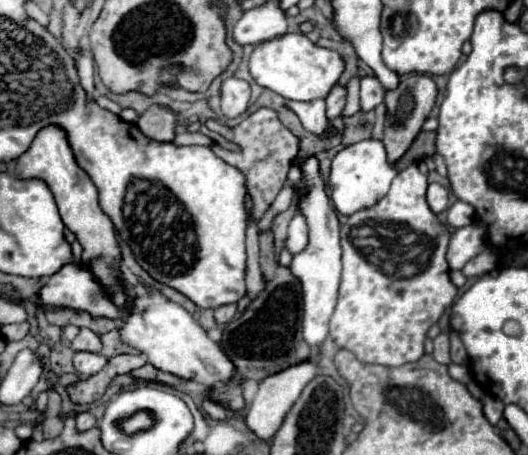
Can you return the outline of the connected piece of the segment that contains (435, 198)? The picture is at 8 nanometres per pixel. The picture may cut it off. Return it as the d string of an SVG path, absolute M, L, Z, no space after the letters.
M432 183L428 187L426 199L428 199L428 205L430 205L430 209L434 213L440 213L440 211L444 211L448 207L448 203L450 203L448 197L450 197L450 191L446 187L442 187L440 183Z

